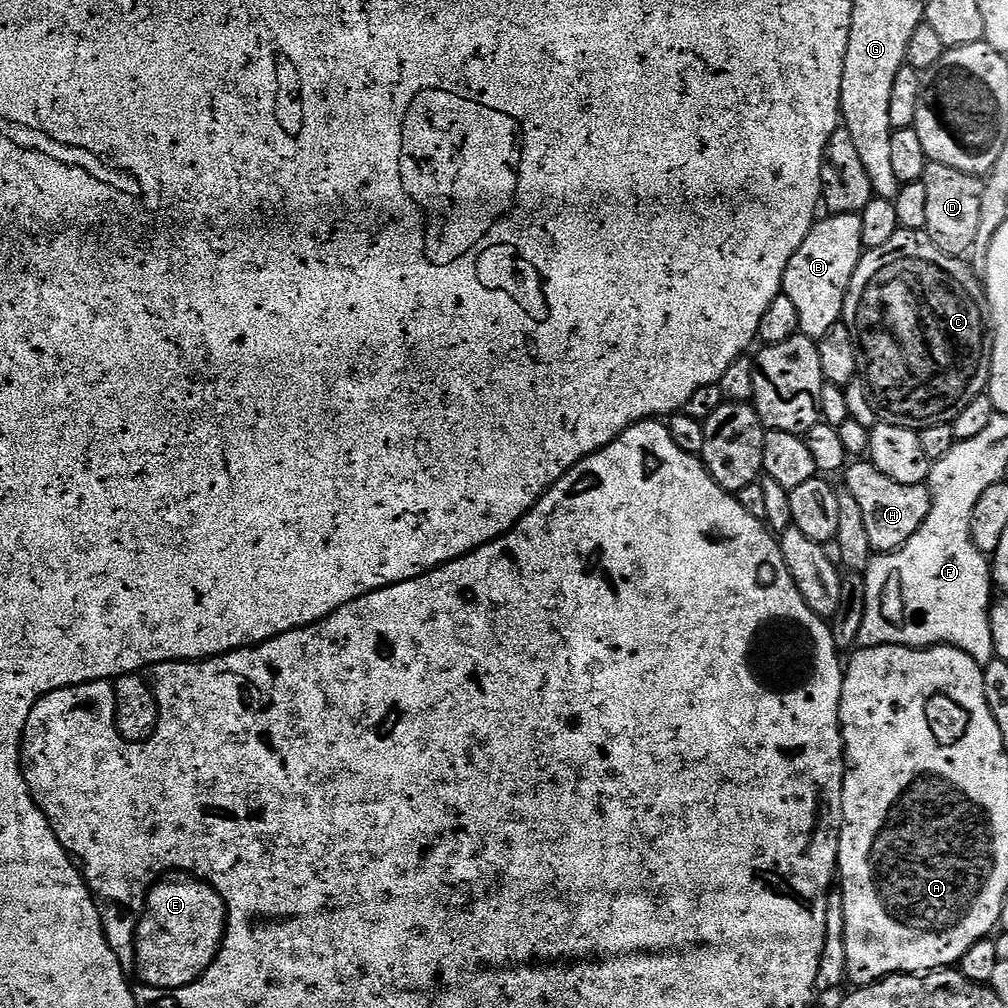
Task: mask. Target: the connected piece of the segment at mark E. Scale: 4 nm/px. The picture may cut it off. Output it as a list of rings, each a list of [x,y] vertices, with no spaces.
[[[186,874],[158,880],[136,928],[133,963],[140,982],[145,987],[176,991],[200,979],[220,952],[226,924],[224,899],[204,881]]]

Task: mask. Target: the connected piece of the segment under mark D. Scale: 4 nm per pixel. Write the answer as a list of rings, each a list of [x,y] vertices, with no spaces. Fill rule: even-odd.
[[[929,163],[922,182],[926,186],[926,226],[923,231],[928,233],[928,239],[948,256],[960,258],[971,253],[982,211],[983,183],[975,176],[933,163]]]

